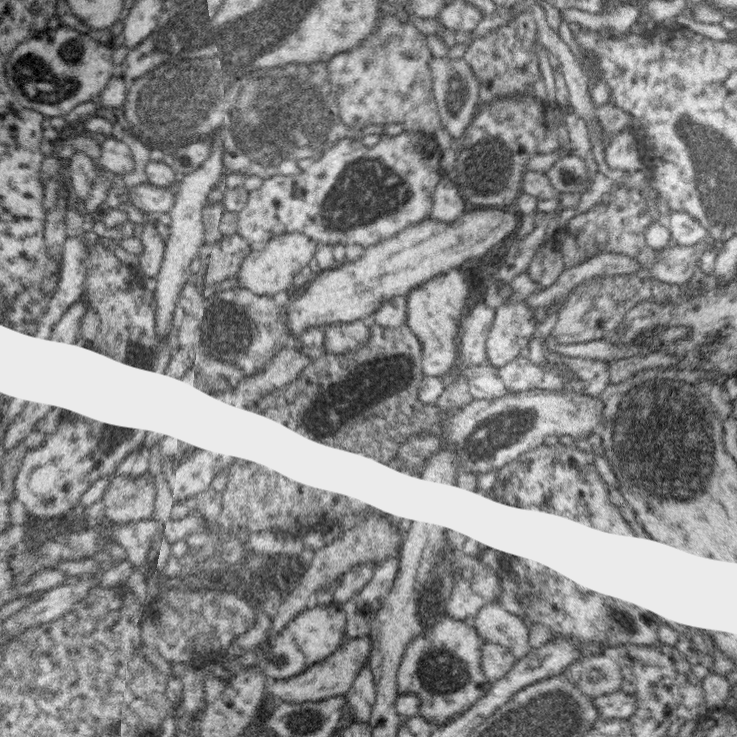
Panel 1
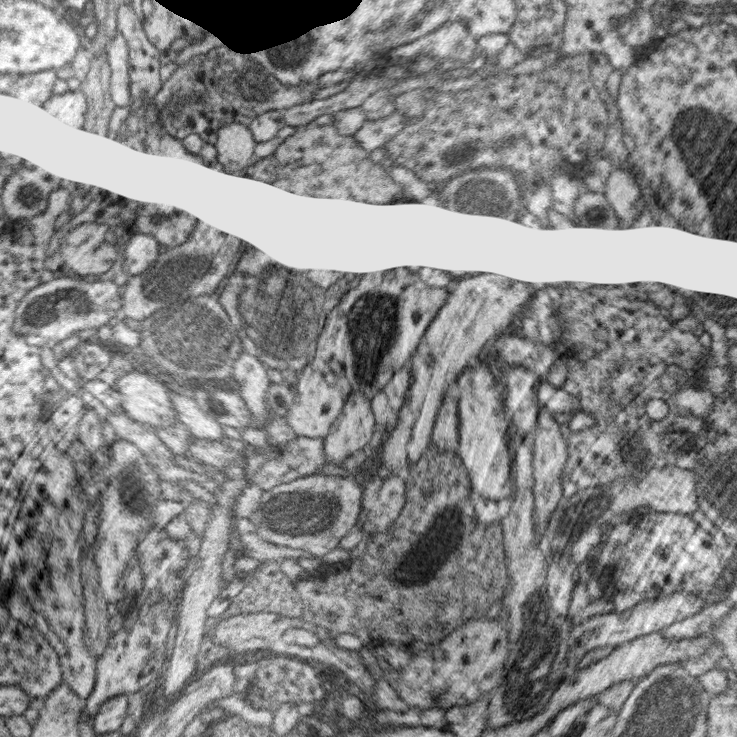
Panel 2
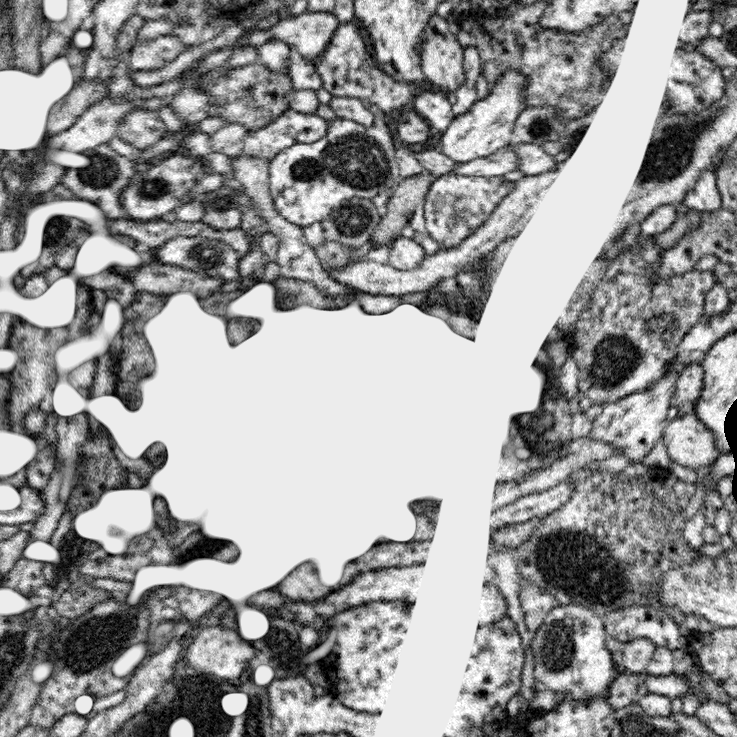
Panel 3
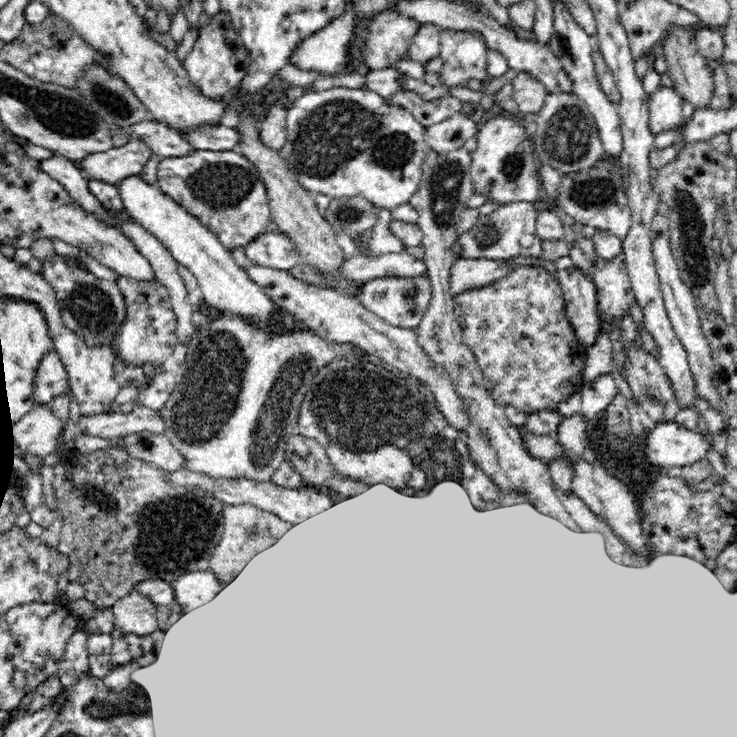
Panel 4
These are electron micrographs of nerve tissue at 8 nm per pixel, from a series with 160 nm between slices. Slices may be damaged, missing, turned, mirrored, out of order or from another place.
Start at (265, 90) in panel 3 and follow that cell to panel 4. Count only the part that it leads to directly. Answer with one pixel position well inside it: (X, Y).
(463, 54)

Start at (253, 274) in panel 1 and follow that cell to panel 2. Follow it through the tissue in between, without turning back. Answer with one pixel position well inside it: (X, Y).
(354, 427)

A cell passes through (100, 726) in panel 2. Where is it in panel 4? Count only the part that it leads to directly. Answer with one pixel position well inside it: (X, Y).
(670, 446)

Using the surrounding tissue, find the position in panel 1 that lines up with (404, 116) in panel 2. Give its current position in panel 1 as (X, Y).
(464, 16)

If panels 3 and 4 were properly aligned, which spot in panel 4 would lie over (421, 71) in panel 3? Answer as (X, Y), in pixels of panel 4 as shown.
(254, 54)

